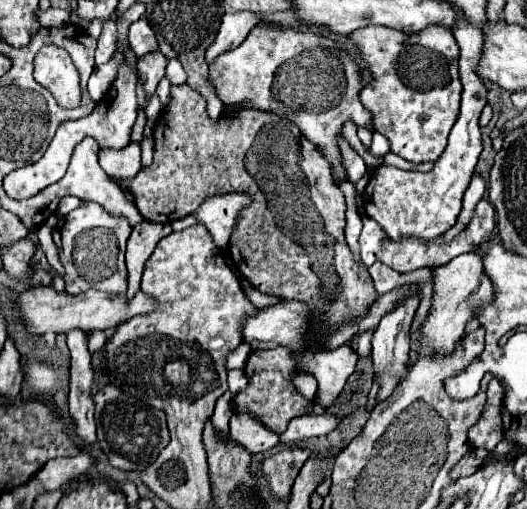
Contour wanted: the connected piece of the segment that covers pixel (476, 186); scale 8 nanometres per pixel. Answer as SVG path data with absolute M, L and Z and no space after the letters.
M475 173L475 175L471 177L471 183L469 183L467 191L465 191L463 211L461 211L461 215L459 215L459 219L457 219L457 223L455 223L455 227L451 227L451 229L445 233L445 239L447 239L447 241L453 239L459 231L465 229L465 225L469 223L469 219L471 219L471 215L473 215L473 209L475 209L477 201L483 199L483 193L485 193L485 179L483 179L479 173Z

